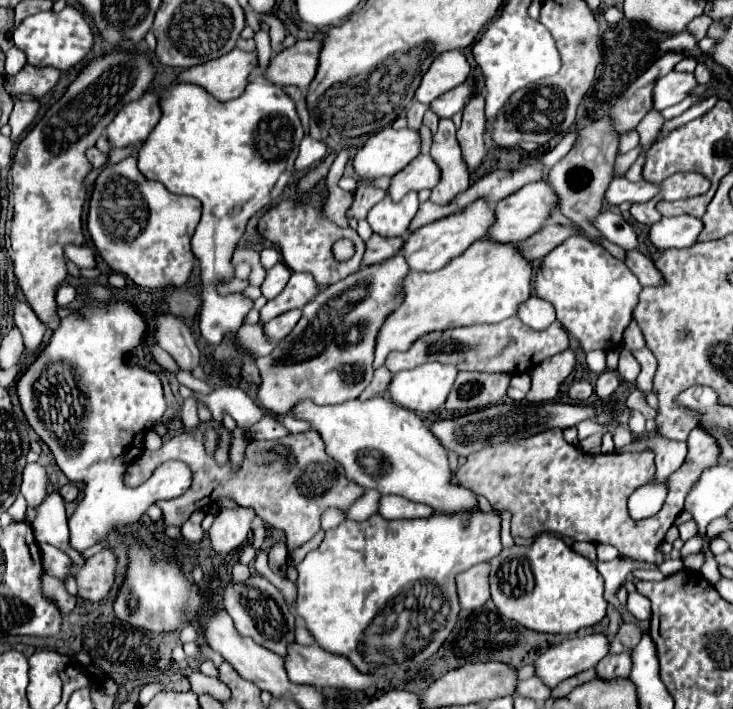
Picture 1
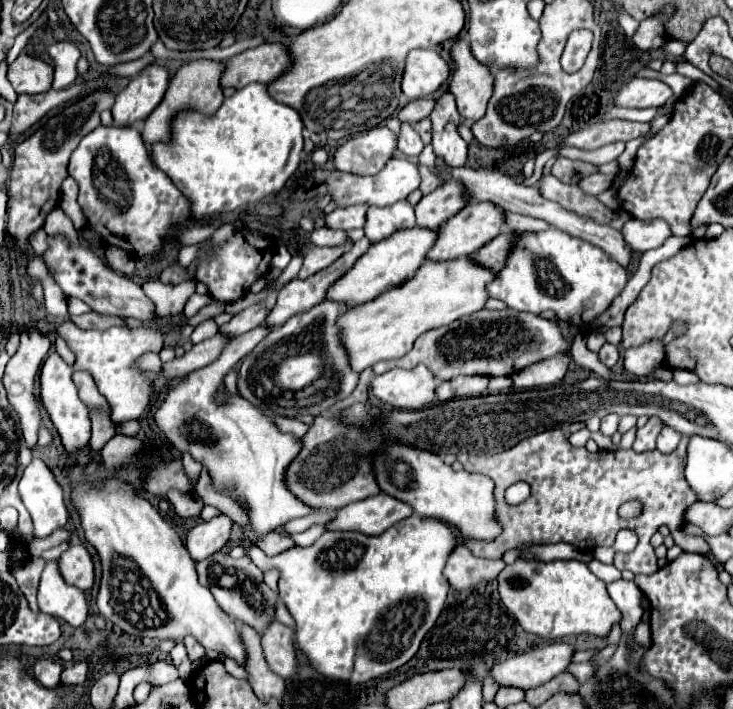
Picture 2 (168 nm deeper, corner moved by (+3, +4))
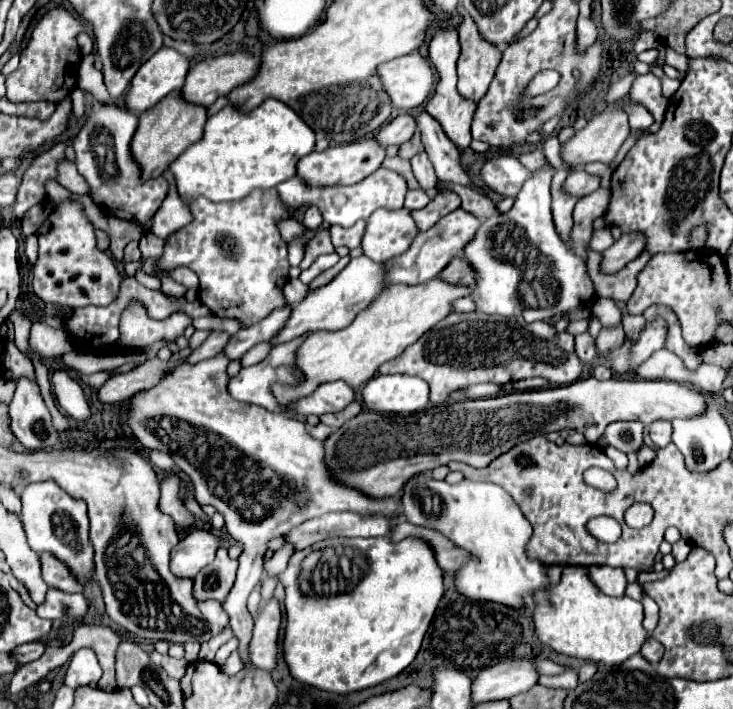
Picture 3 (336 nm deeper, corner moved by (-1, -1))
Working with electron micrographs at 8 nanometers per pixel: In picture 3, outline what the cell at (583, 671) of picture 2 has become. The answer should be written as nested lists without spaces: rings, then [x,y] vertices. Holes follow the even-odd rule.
[[[568,669],[566,673],[554,675],[554,677],[542,675],[538,683],[544,685],[544,687],[554,687],[554,689],[576,689],[576,685],[578,685],[578,671],[576,669]]]

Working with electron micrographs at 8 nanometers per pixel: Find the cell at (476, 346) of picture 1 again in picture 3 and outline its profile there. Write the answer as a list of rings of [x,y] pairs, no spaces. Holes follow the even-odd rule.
[[[450,313],[402,355],[380,367],[382,375],[404,373],[422,377],[430,385],[430,403],[440,405],[448,393],[476,383],[510,383],[528,377],[544,377],[556,385],[578,379],[582,363],[574,353],[574,335],[558,333],[546,321],[526,323],[524,317],[500,317],[474,313]]]

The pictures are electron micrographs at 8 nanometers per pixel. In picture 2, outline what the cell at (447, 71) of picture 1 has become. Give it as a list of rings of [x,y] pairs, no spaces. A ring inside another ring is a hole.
[[[412,50],[406,56],[406,66],[402,74],[402,94],[408,100],[426,98],[436,92],[448,78],[450,66],[440,58],[436,50]]]

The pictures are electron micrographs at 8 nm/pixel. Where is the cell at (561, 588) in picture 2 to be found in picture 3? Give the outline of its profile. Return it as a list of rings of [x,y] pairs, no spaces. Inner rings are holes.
[[[564,567],[560,583],[536,591],[532,601],[534,633],[556,653],[596,663],[602,661],[604,665],[618,665],[626,657],[638,653],[646,637],[650,637],[642,627],[642,605],[630,597],[616,599],[604,595],[592,583],[586,567]]]

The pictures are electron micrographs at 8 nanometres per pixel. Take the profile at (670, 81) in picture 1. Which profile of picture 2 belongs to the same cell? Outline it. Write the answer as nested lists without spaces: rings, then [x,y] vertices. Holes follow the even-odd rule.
[[[634,78],[622,86],[614,98],[614,106],[624,108],[658,108],[674,96],[672,88],[662,80]]]

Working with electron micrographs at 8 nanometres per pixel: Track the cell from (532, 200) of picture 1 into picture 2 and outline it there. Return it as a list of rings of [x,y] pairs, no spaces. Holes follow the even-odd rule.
[[[470,202],[466,208],[462,208],[452,220],[446,220],[438,228],[436,244],[428,250],[426,260],[456,260],[464,258],[476,250],[480,250],[488,240],[492,240],[496,234],[500,234],[504,226],[504,212],[496,208],[492,202]]]

